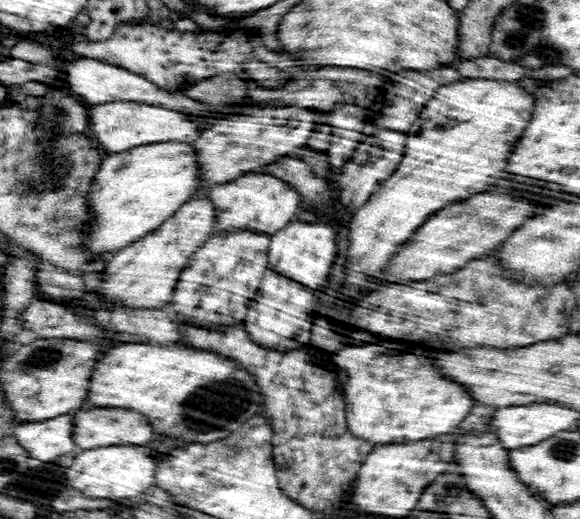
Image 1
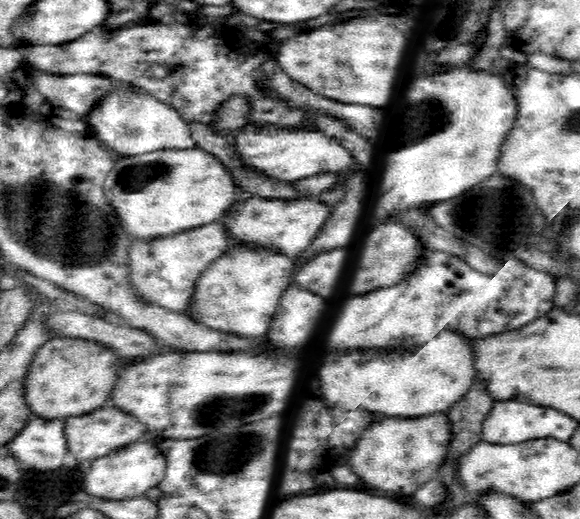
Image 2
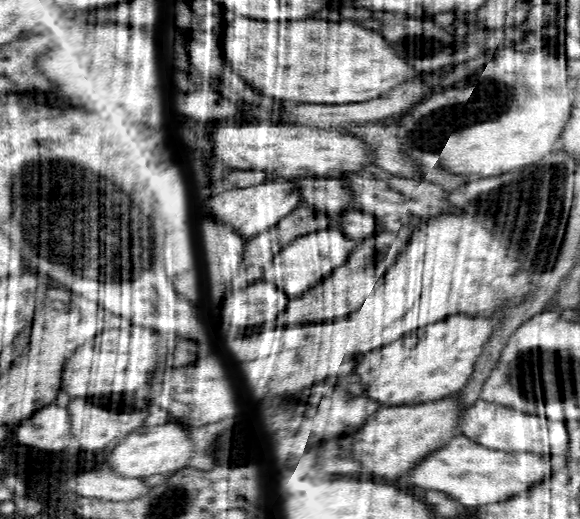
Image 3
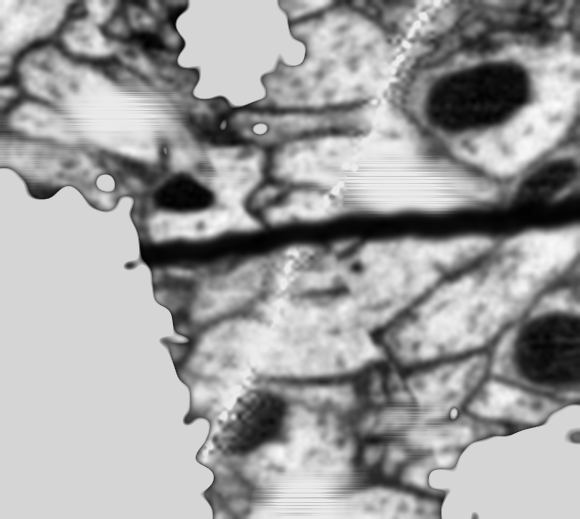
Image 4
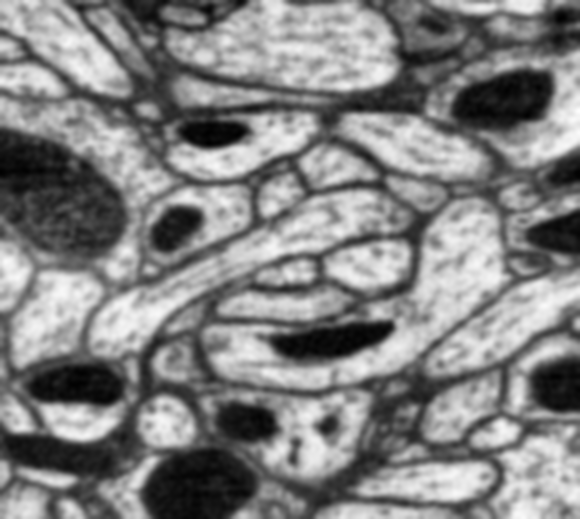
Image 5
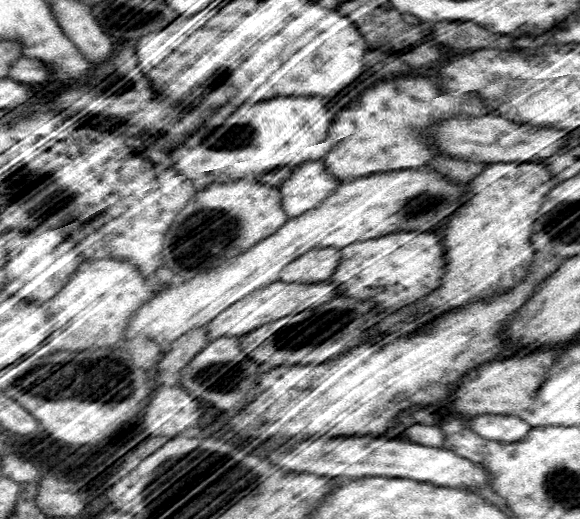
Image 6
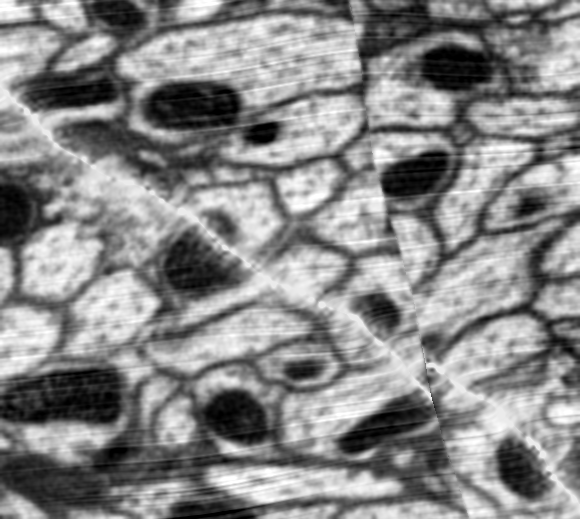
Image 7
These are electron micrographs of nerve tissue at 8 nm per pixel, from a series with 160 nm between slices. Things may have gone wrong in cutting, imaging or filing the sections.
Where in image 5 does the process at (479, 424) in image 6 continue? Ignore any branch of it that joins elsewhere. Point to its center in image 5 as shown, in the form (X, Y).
(501, 432)

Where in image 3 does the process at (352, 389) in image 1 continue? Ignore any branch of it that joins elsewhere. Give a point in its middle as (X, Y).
(406, 373)

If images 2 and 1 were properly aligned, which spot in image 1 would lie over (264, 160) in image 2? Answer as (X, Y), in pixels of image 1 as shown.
(257, 134)

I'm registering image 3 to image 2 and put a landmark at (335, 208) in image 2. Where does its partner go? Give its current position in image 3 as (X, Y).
(283, 201)

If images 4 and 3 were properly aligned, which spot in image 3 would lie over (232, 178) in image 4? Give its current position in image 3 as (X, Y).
(201, 160)

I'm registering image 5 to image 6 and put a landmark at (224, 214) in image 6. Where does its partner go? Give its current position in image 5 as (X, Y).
(210, 203)

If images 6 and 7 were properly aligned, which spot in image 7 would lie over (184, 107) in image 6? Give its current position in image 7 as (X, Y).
(194, 113)

